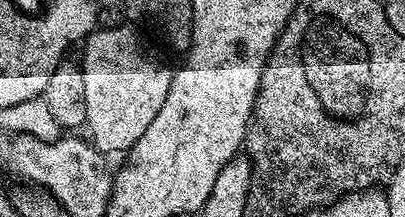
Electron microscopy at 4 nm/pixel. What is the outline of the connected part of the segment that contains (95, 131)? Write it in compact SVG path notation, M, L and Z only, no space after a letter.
M120 25L118 27L100 26L91 32L82 44L83 59L81 66L85 77L85 124L86 134L90 142L94 143L98 151L110 153L120 151L126 153L149 129L153 117L157 117L161 105L165 105L165 97L169 97L169 85L171 84L172 68L167 68L149 48L143 44L143 39L134 31L131 25Z

